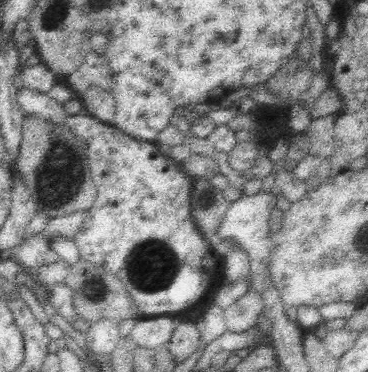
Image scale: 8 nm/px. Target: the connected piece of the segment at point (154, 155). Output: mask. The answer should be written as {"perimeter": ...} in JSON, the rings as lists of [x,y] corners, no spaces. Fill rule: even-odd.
{"perimeter":[[[70,115],[63,124],[84,141],[90,174],[97,188],[97,199],[73,239],[81,257],[121,279],[144,317],[177,313],[197,303],[211,285],[211,281],[203,279],[203,257],[211,249],[191,215],[189,201],[194,191],[190,176],[171,157],[161,154],[153,142],[135,139],[93,115]]]}

